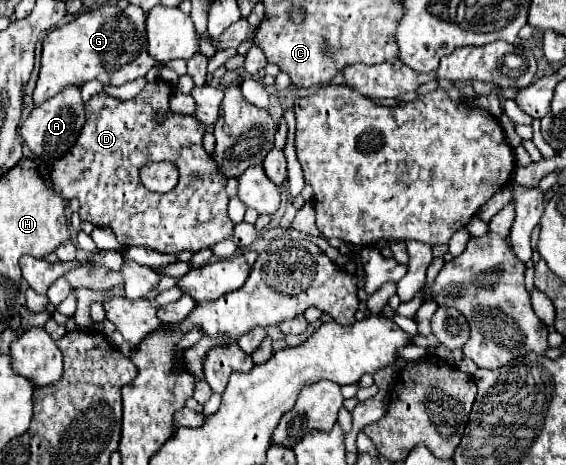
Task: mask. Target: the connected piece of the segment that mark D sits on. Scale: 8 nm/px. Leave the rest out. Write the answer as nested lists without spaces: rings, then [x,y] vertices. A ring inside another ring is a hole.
[[[163,80],[149,82],[133,100],[117,100],[107,94],[95,94],[85,106],[85,126],[75,142],[75,146],[51,168],[53,188],[65,198],[77,198],[81,204],[81,220],[93,226],[111,228],[123,246],[147,246],[163,254],[179,254],[183,250],[199,252],[211,248],[215,242],[233,236],[233,222],[227,216],[227,194],[225,178],[217,172],[215,162],[203,150],[201,140],[205,126],[193,116],[181,116],[169,110],[171,86]],[[163,116],[161,122],[155,118]],[[149,162],[171,162],[179,168],[179,184],[165,194],[155,194],[147,190],[139,180],[139,168]]]

